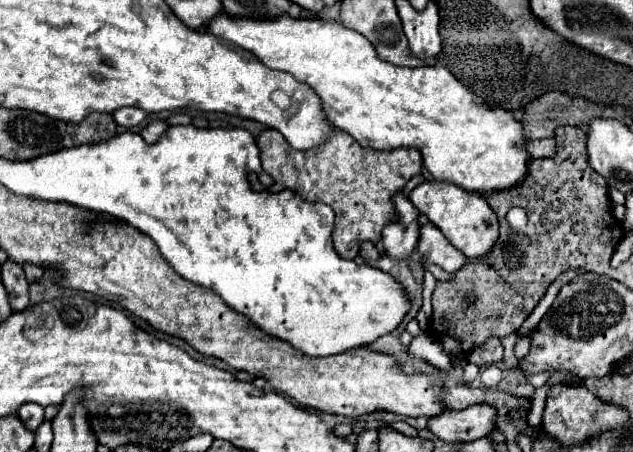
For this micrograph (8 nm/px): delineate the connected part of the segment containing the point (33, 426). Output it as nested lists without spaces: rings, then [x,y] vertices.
[[[25,403],[19,411],[17,411],[19,419],[23,421],[23,425],[29,431],[37,431],[37,427],[43,423],[43,407],[39,407],[37,403]]]

